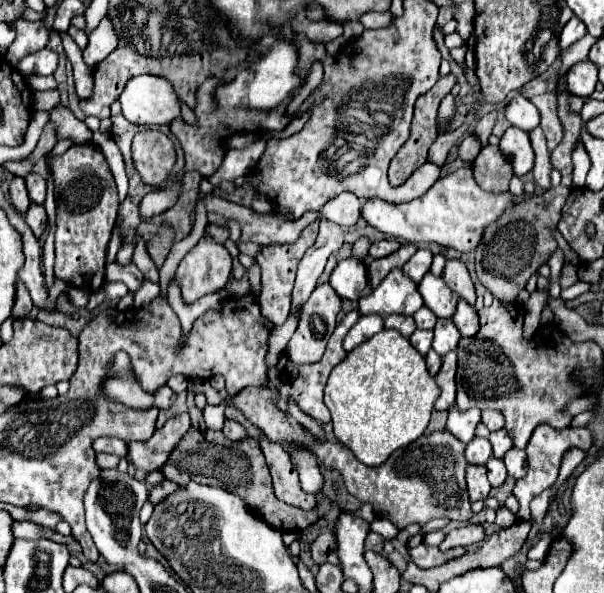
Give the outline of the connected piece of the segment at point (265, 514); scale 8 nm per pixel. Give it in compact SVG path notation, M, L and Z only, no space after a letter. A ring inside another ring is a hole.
M189 392L189 416L191 416L191 428L183 436L183 440L177 444L177 448L171 452L169 460L163 466L163 474L167 480L177 482L177 484L205 484L205 486L217 486L227 492L237 494L249 510L259 516L263 522L277 530L287 530L287 532L299 532L307 528L309 524L319 520L317 508L303 510L291 504L285 504L283 500L275 498L273 492L273 482L269 474L269 466L263 458L263 450L259 450L259 442L255 438L247 438L243 442L229 442L223 432L215 432L211 428L205 428L203 414L193 402L193 392Z

